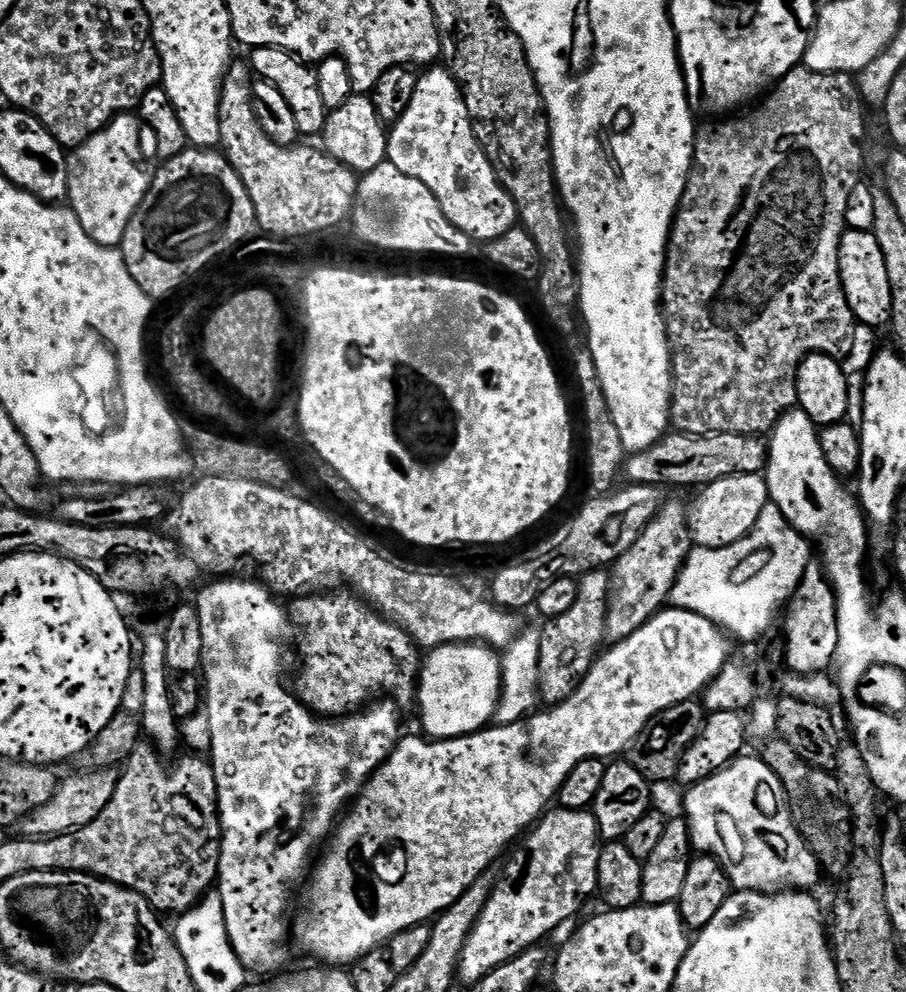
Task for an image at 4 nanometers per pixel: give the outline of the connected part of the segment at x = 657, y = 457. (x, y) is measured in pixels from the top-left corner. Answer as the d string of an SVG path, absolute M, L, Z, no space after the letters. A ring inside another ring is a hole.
M669 431L657 444L641 452L628 452L626 456L626 478L628 484L645 484L667 489L667 484L676 488L692 488L713 484L722 478L742 474L761 475L768 466L768 440L764 436L747 436L729 432L711 432L708 436L692 436L689 432Z

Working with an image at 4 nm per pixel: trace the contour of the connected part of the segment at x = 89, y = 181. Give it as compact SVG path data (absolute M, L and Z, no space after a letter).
M125 114L111 120L103 130L95 132L84 144L71 149L68 156L68 199L74 214L78 214L78 222L82 222L82 230L107 248L120 245L126 234L126 226L130 226L130 218L142 206L142 198L146 198L150 183L150 172L144 169L144 152L140 149L140 132L142 124L135 115Z

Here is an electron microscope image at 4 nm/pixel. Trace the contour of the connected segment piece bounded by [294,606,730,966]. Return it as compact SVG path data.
M668 606L661 610L653 620L646 622L646 626L634 630L634 634L630 634L630 638L612 644L603 654L597 655L586 678L578 686L578 690L574 690L574 694L570 694L568 700L563 700L561 704L544 710L548 712L540 710L526 720L519 720L516 724L496 724L469 736L459 736L449 740L434 740L420 734L417 736L405 735L397 742L395 750L392 751L386 763L371 776L359 796L352 801L343 819L335 825L334 831L323 849L323 851L325 850L324 857L317 862L316 873L313 876L311 873L310 879L307 881L308 897L304 900L304 909L301 910L300 917L297 920L295 917L294 936L297 936L308 947L310 955L320 959L317 961L328 966L351 966L366 954L370 954L370 950L374 950L385 944L390 938L394 938L394 934L398 934L402 930L410 930L419 924L428 924L454 902L458 902L458 898L462 898L462 894L466 894L468 887L482 873L493 867L492 863L503 854L504 847L511 840L517 839L516 841L519 841L522 834L527 833L539 821L540 817L549 811L550 805L557 799L562 782L566 782L570 770L574 770L574 766L578 766L578 762L582 762L586 758L598 758L599 760L616 758L619 757L616 756L619 752L620 755L627 753L628 747L635 742L638 734L642 734L644 727L658 714L670 710L670 706L678 706L678 702L686 702L699 697L707 688L708 683L722 671L725 664L729 663L728 643L730 643L729 637L706 618L688 612L684 608Z

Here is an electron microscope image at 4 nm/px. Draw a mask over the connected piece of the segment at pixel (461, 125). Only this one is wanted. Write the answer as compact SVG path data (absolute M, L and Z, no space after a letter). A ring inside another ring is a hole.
M429 67L421 75L418 90L414 90L414 98L410 98L406 114L402 114L402 118L398 118L398 122L391 125L388 133L387 163L398 166L398 170L402 170L402 174L410 174L410 178L418 178L418 182L422 182L422 186L426 186L426 190L430 190L430 194L438 198L438 206L442 206L442 214L446 214L448 221L472 237L473 241L487 242L502 238L502 234L517 227L516 204L507 190L500 185L494 166L486 158L474 134L460 85L452 77L452 73L443 67Z

